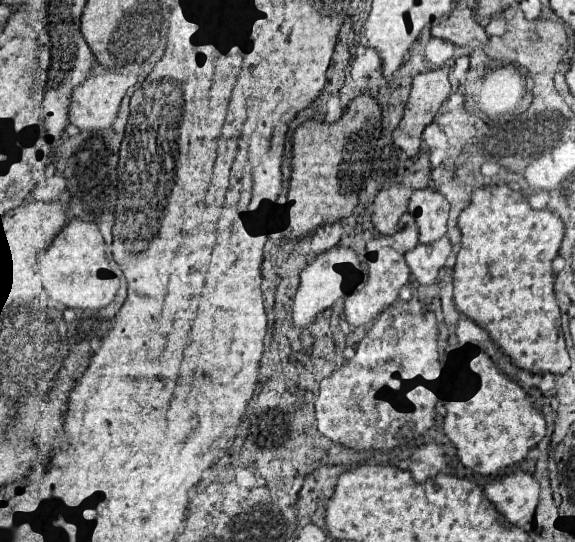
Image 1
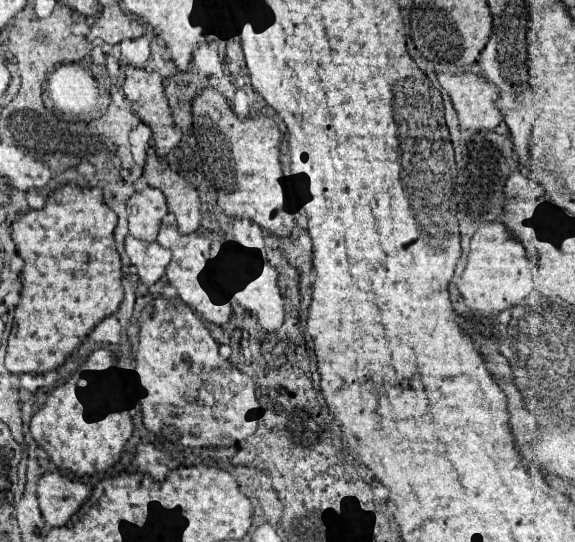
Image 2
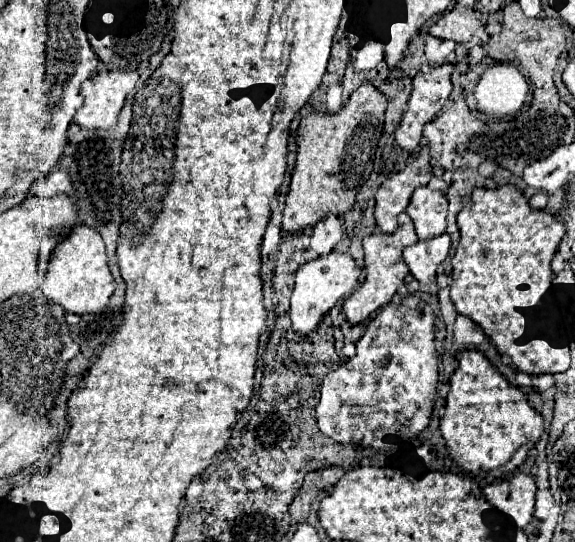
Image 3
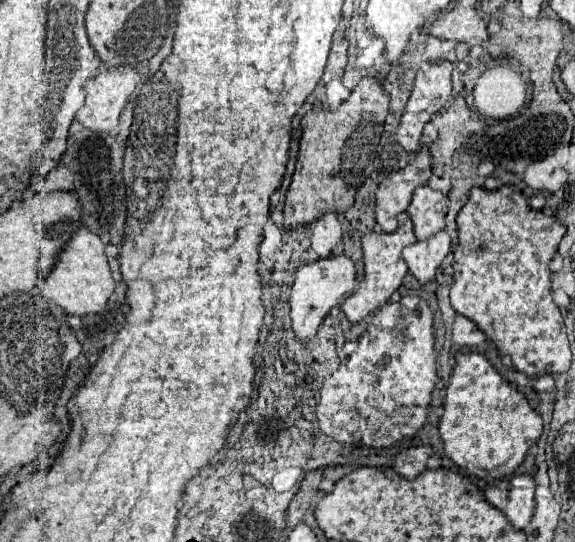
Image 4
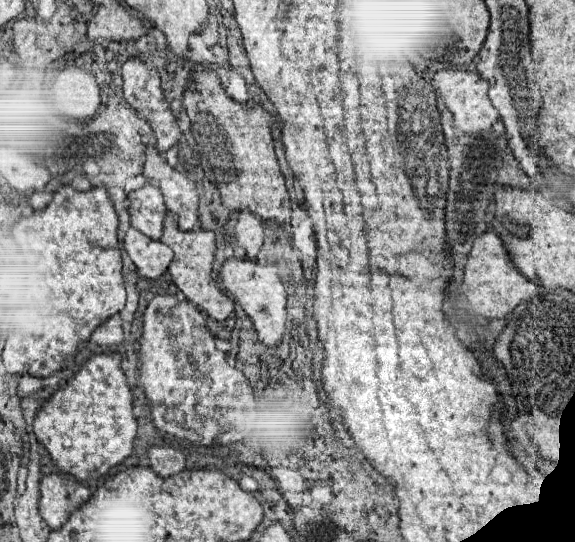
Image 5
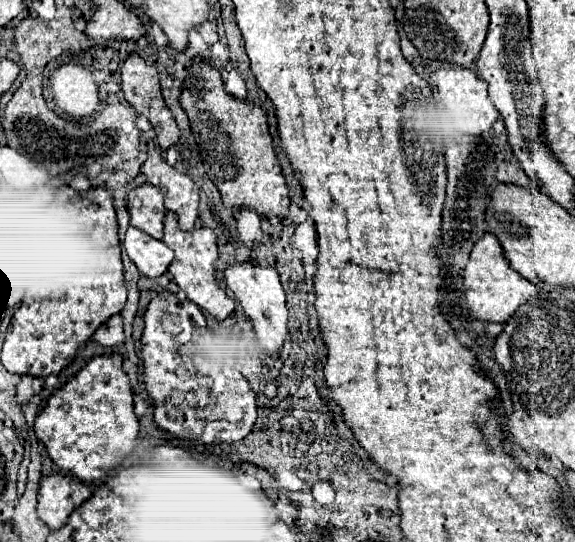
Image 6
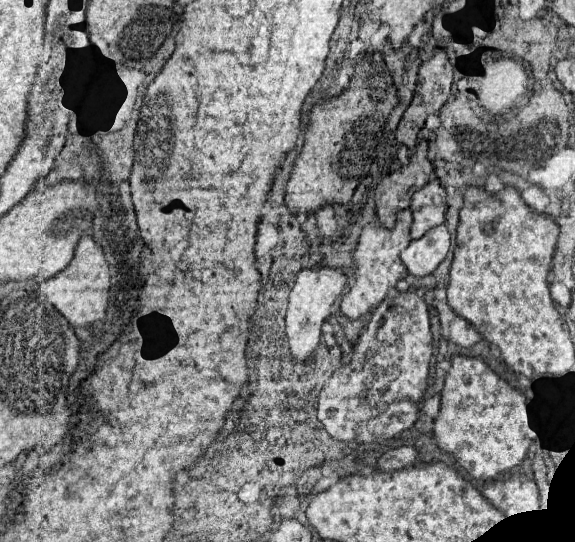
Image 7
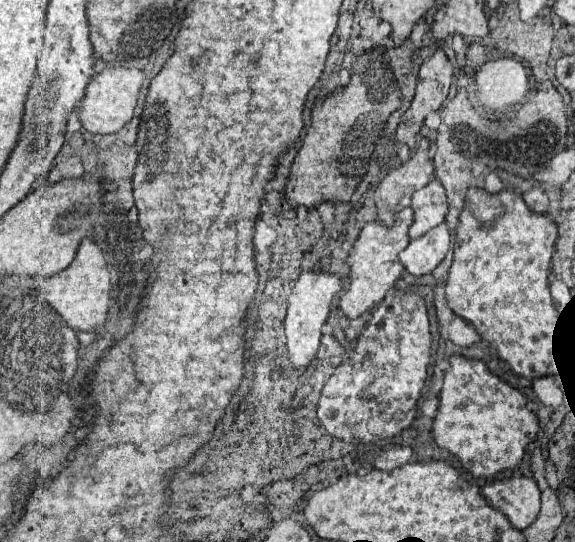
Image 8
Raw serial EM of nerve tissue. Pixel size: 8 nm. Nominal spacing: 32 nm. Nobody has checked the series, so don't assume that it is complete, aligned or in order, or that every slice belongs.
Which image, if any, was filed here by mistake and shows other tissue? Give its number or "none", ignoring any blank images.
none

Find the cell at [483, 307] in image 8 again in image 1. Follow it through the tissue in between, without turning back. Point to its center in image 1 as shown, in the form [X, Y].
[504, 278]

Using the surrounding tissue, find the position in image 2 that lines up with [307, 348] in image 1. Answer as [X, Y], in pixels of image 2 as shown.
[267, 348]

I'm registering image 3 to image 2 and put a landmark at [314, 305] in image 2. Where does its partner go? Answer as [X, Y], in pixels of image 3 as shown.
[260, 305]

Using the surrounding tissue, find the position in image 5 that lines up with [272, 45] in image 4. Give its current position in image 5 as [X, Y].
[302, 45]

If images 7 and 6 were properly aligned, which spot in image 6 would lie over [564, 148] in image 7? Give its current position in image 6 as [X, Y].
[10, 148]

